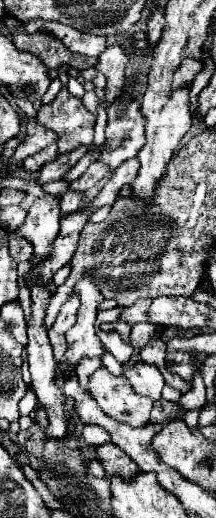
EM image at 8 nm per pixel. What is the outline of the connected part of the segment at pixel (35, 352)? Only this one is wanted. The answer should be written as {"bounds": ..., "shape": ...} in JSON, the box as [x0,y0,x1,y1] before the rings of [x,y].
{"bounds":[28,286,66,438],"shape":[[[34,286],[32,290],[32,318],[28,322],[28,366],[30,366],[30,374],[32,374],[32,390],[36,392],[40,402],[48,402],[48,406],[52,406],[52,422],[48,426],[48,434],[54,434],[54,438],[62,438],[66,432],[66,422],[64,422],[64,414],[60,414],[60,394],[56,394],[56,386],[52,386],[52,378],[54,378],[54,368],[56,368],[56,360],[52,354],[52,346],[48,342],[46,336],[46,328],[42,326],[42,320],[46,316],[46,304],[48,304],[48,290],[40,290],[40,286]]]}

